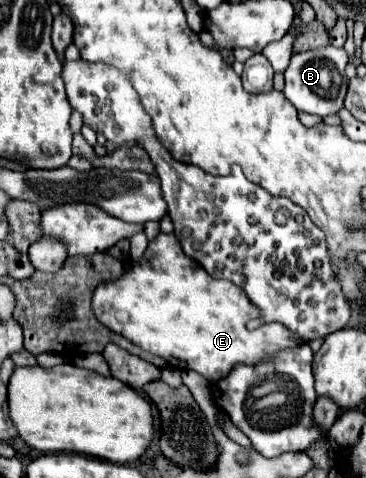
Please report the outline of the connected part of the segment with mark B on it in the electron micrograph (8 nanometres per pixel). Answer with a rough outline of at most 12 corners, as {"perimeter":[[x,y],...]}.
{"perimeter":[[345,48],[297,52],[283,94],[301,112],[337,114]]}

